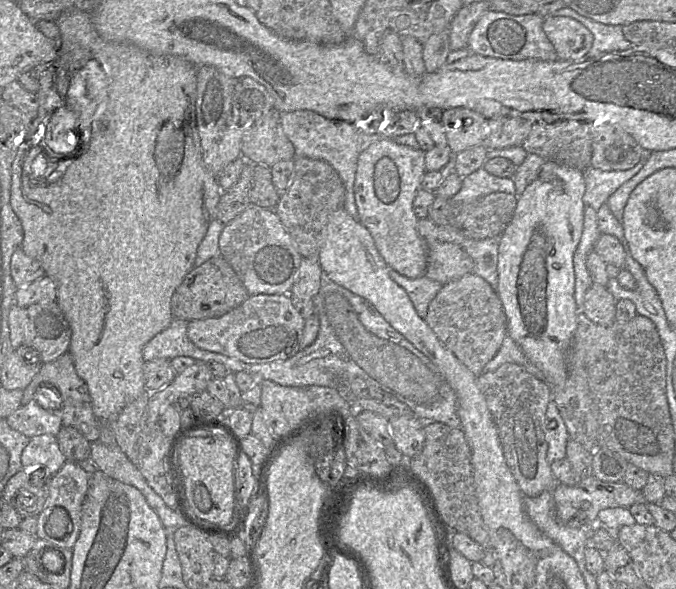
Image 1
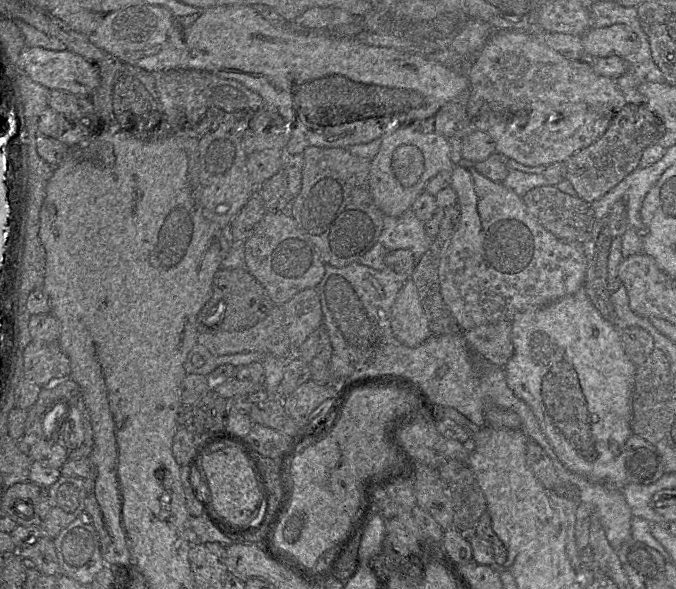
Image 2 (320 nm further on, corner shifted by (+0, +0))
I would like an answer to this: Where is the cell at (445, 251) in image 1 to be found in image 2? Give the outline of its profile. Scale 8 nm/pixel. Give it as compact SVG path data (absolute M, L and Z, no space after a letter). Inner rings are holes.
M460 164L455 165L451 172L450 187L452 187L457 194L457 204L460 207L460 219L458 228L444 250L444 256L439 265L439 282L443 300L462 331L467 331L481 325L492 324L503 320L512 321L514 316L520 312L545 307L563 297L574 294L583 287L589 261L585 257L581 244L560 240L547 231L529 214L523 199L515 192L505 187L502 183L497 183L486 178L478 173L473 167L462 166Z

